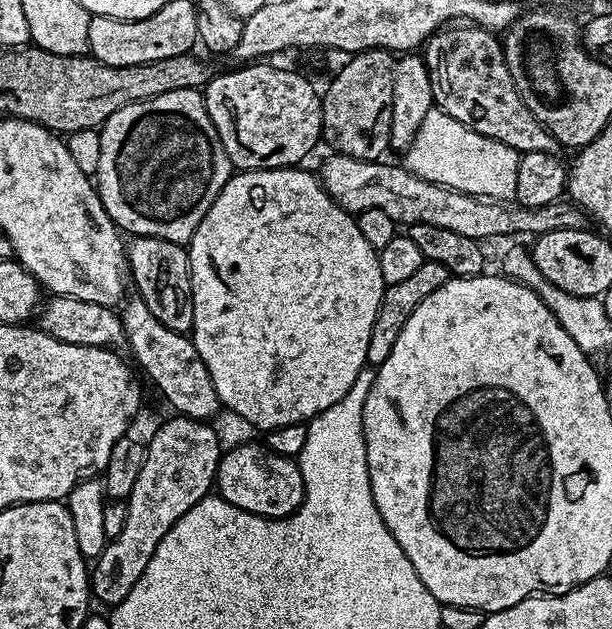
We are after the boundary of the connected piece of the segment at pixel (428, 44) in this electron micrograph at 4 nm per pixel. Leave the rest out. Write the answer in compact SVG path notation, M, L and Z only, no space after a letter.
M454 22L433 33L423 45L423 57L430 72L434 105L455 122L511 146L518 154L557 152L557 139L527 110L511 78L502 41L486 28L468 22Z

